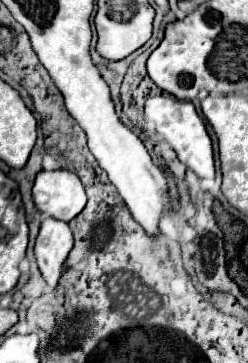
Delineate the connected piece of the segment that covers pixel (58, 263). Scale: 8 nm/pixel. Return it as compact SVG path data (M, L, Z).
M50 217L42 221L34 251L36 251L40 273L50 287L56 287L72 245L74 245L74 239L68 223L62 223Z

